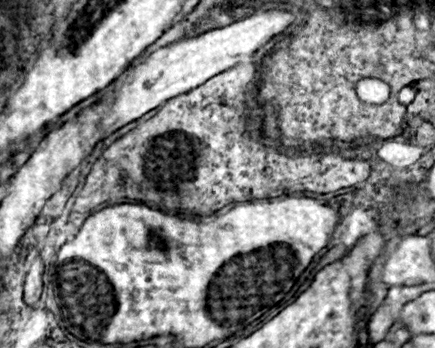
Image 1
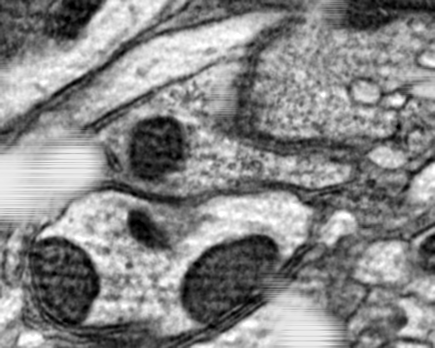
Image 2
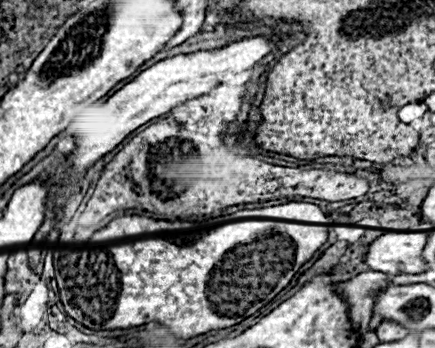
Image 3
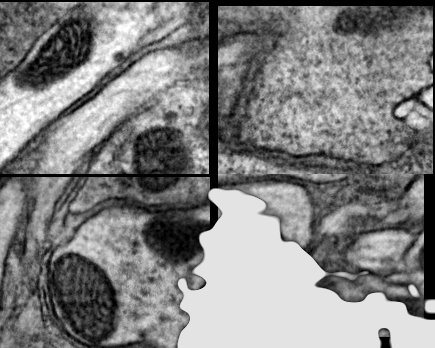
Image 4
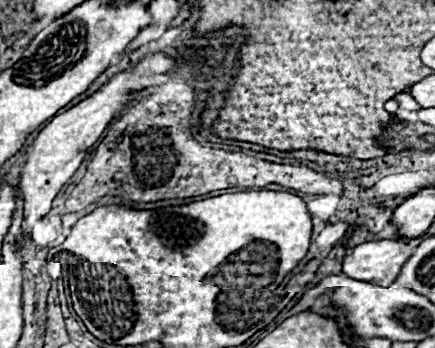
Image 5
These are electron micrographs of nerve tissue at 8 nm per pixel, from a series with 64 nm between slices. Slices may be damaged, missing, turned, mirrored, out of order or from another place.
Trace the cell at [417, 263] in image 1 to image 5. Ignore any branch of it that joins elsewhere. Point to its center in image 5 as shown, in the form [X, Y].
[378, 263]

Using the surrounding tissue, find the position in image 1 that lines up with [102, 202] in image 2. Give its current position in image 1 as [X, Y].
[117, 217]

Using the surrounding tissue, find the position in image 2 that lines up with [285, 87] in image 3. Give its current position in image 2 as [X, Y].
[267, 69]

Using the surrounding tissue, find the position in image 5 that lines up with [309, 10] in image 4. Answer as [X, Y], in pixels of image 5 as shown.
[300, 4]

